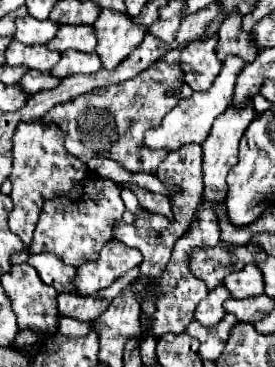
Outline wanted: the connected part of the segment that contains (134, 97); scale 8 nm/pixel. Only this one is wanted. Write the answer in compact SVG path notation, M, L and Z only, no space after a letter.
M171 49L161 59L157 59L149 69L123 81L119 85L109 85L83 93L67 103L55 105L45 121L55 121L65 133L65 147L71 155L81 161L89 161L95 155L103 155L121 163L129 171L153 173L157 165L167 157L167 153L153 153L143 147L143 135L147 129L161 125L165 113L169 113L179 103L181 87L181 67L179 49Z

